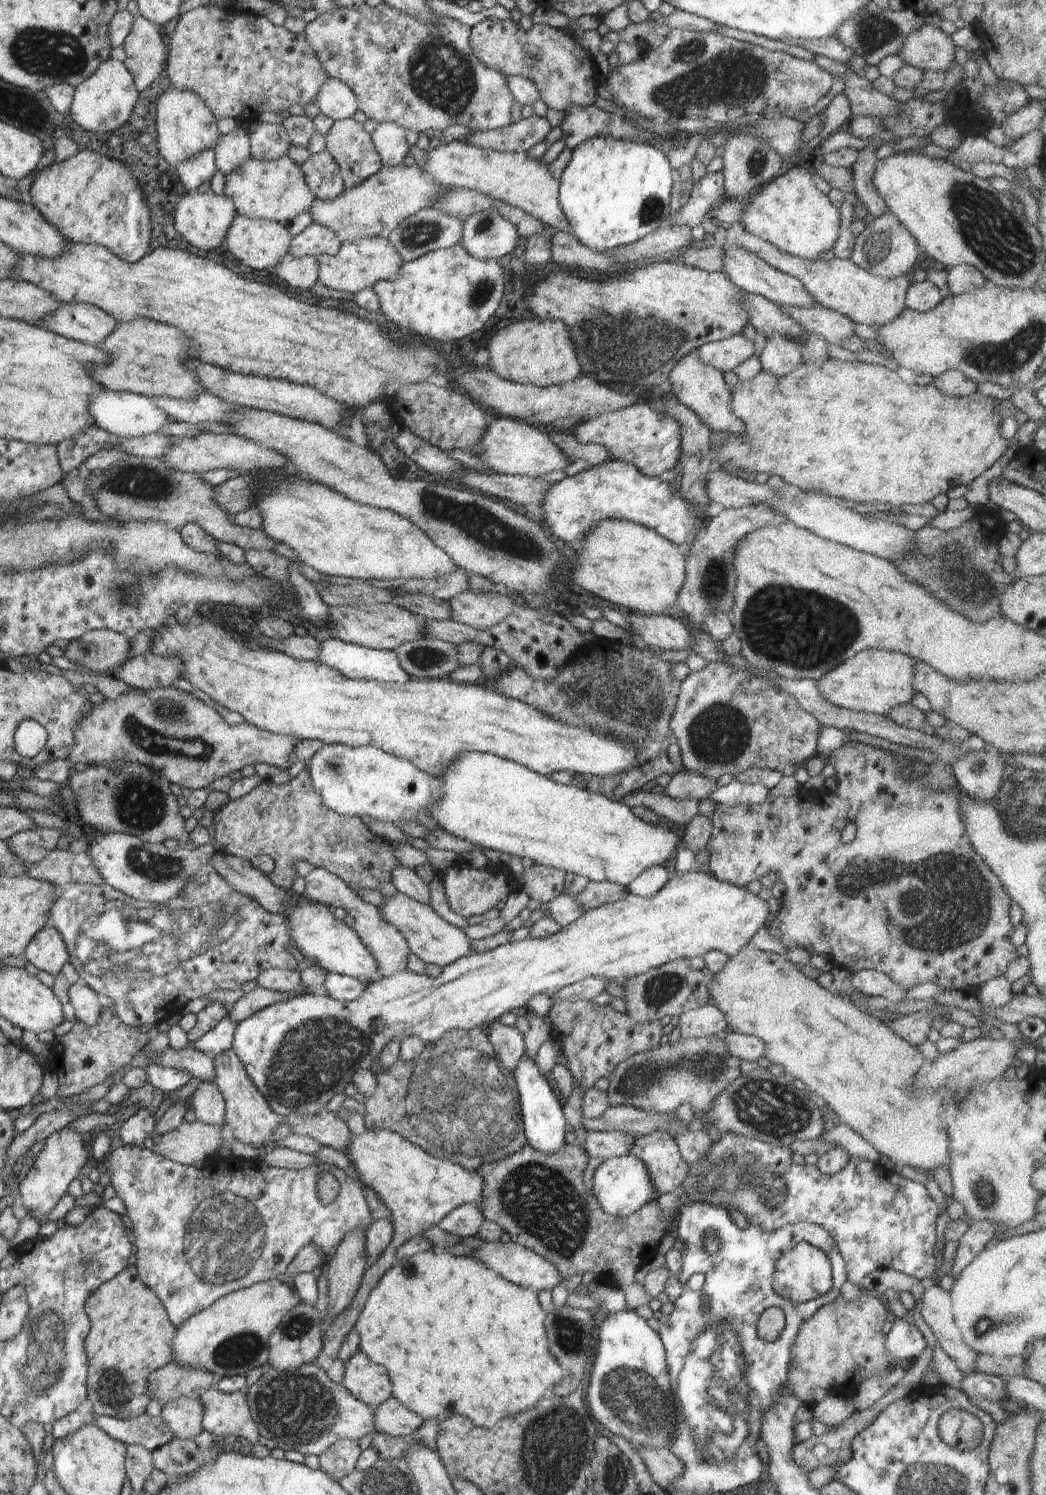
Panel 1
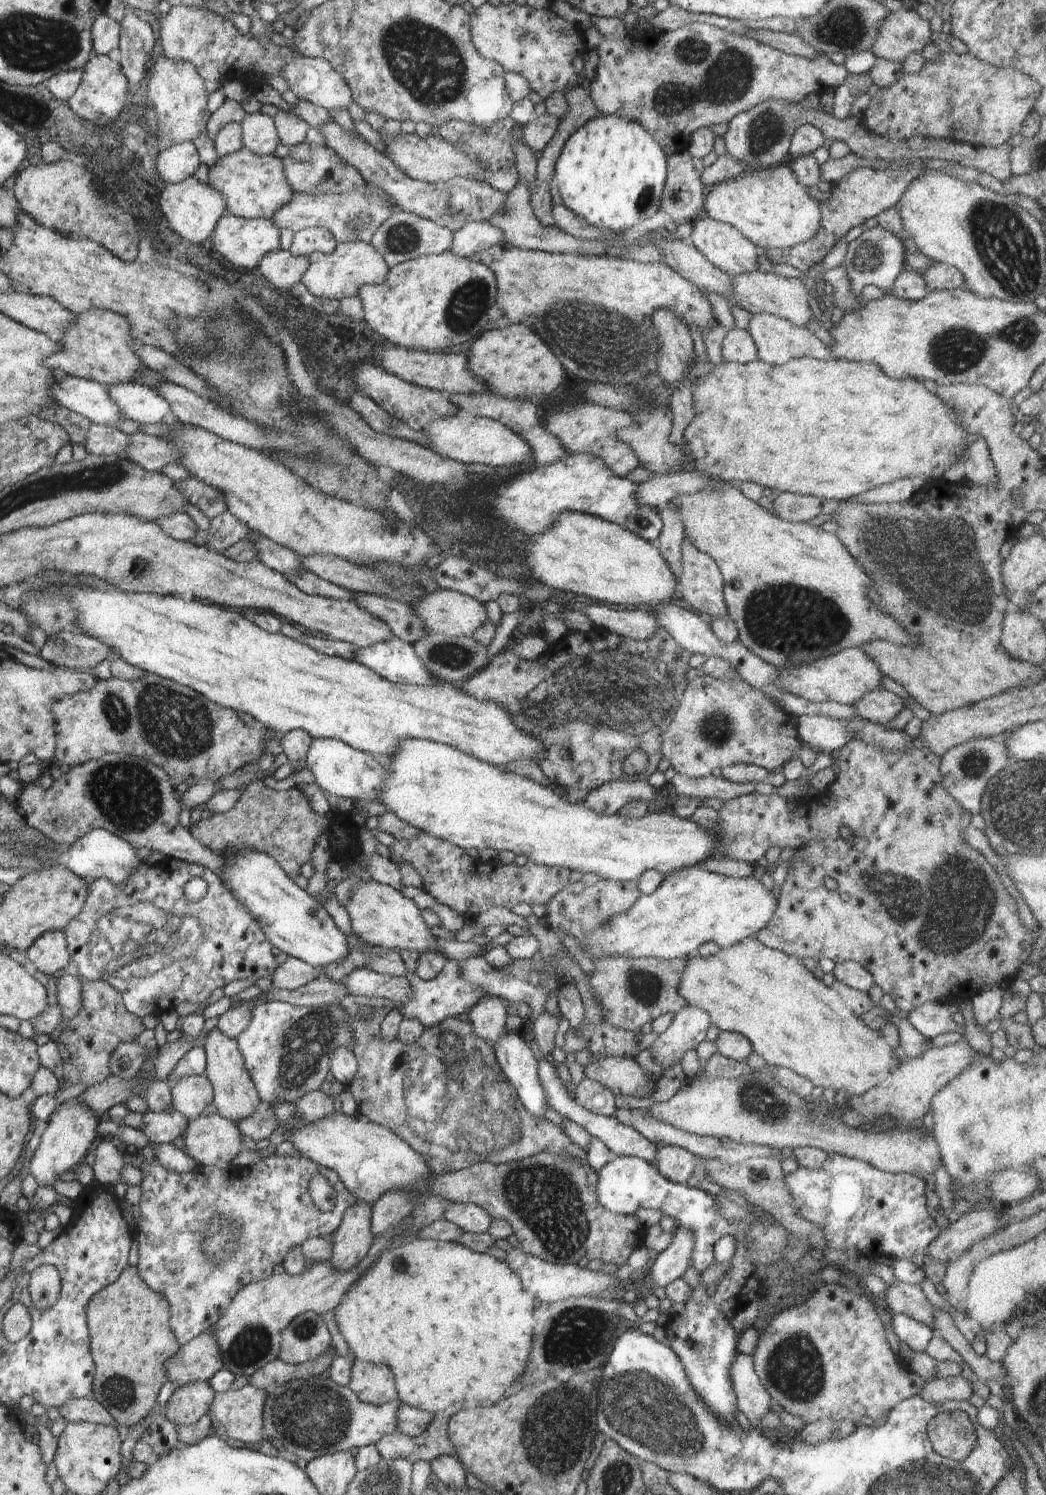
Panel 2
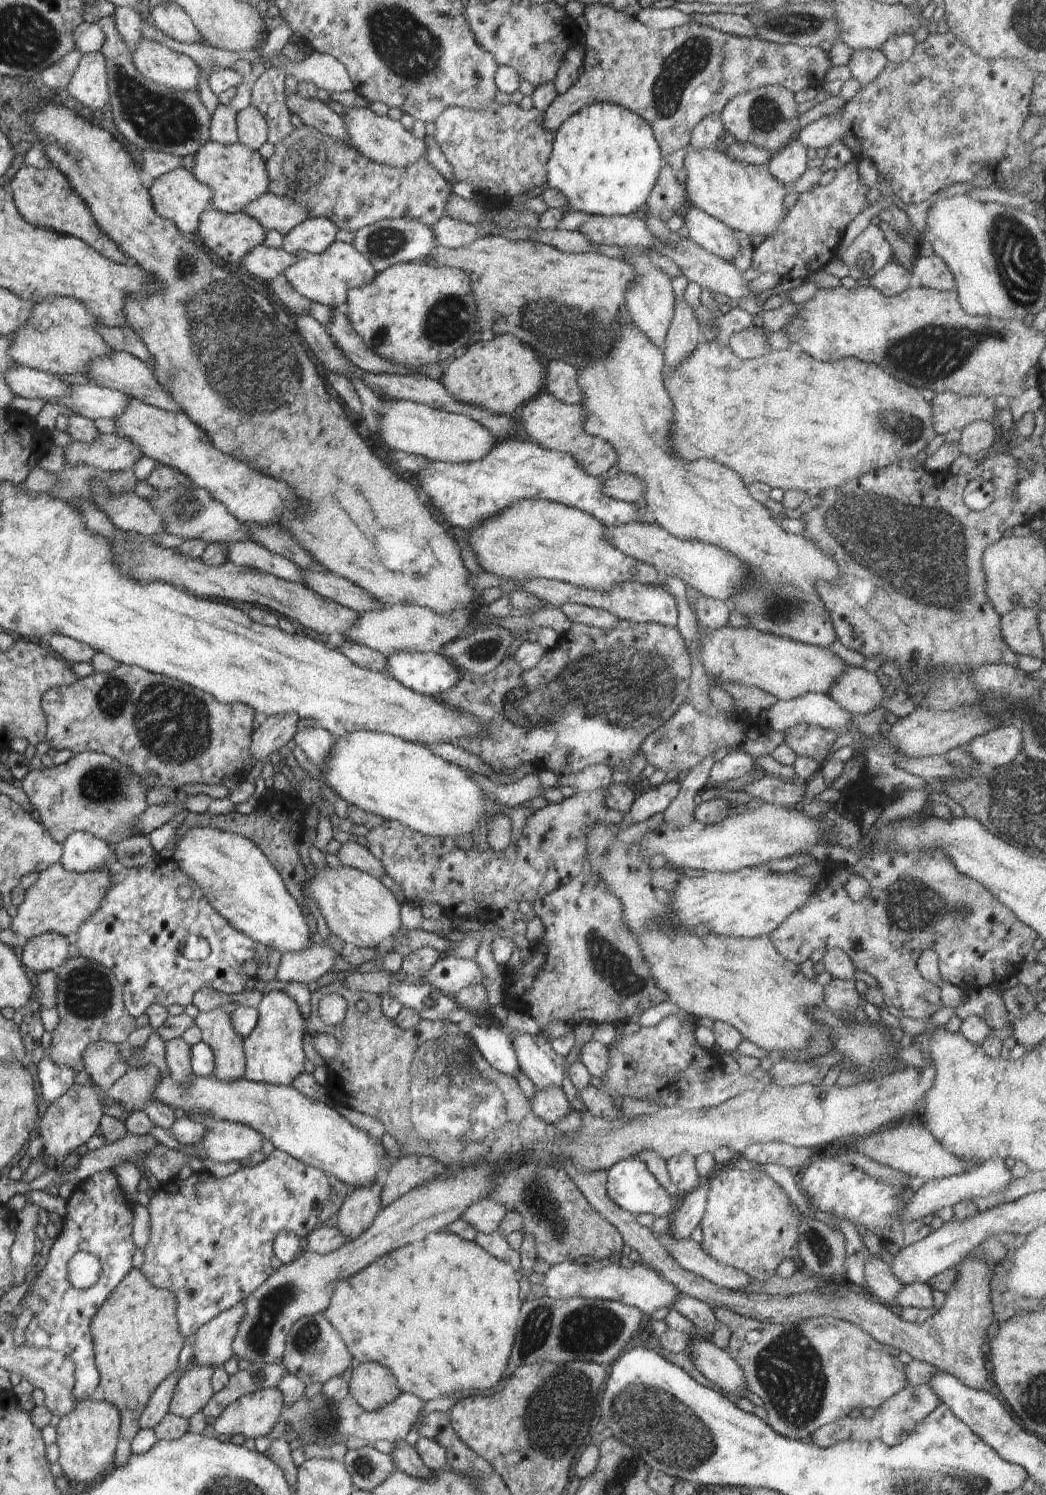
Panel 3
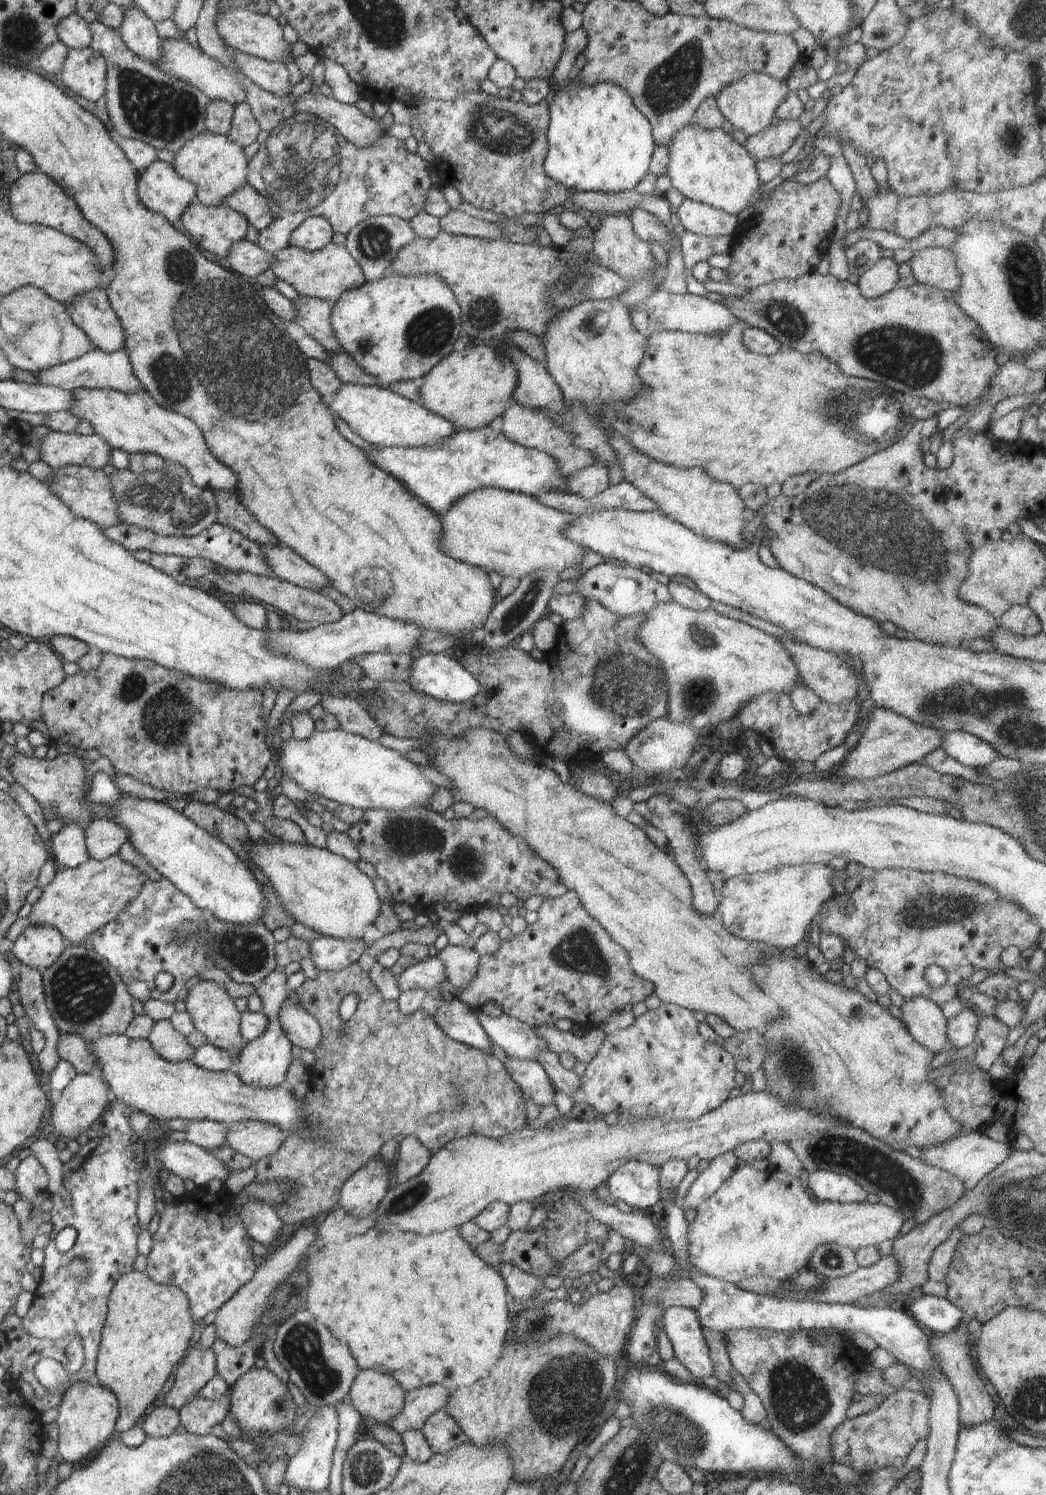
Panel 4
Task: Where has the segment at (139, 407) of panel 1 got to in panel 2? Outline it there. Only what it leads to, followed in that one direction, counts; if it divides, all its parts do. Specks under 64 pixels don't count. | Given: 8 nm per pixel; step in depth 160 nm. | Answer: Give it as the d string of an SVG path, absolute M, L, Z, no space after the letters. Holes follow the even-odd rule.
M58 369L55 378L50 392L60 407L86 417L91 424L116 430L119 422L128 420L128 416L124 416L124 412L116 406L118 402L112 402L101 383L69 376Z

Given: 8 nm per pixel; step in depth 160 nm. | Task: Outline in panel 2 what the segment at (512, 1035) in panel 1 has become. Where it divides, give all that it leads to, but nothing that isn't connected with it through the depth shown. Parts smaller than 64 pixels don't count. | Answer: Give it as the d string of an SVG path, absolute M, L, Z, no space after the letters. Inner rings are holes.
M484 996L468 1010L465 1019L474 1028L476 1036L490 1044L496 1044L502 1034L508 1034L507 1010L507 1004L502 999Z

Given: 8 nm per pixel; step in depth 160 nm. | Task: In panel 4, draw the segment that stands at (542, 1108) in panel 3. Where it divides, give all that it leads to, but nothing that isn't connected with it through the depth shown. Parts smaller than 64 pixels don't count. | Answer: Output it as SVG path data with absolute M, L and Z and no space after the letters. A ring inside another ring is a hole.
M507 1055L503 1064L508 1075L512 1076L512 1080L529 1096L538 1110L542 1110L542 1106L555 1104L557 1090L538 1062L524 1062Z

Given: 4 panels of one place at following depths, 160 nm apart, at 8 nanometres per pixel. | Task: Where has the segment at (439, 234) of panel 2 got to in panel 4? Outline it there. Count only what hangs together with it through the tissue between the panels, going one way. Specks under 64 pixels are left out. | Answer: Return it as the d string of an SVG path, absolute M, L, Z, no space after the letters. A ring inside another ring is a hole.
M378 215L369 217L361 224L358 224L348 235L344 247L348 253L362 268L364 277L367 281L376 281L381 277L389 276L394 273L392 262L396 254L400 252L410 242L416 242L418 236L408 225L406 220L402 220L393 215Z

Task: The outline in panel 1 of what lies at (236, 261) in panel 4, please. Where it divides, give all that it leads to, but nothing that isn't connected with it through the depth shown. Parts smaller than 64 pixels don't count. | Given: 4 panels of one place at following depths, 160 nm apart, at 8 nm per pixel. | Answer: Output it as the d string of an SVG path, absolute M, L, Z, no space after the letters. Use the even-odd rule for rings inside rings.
M288 252L279 264L276 263L270 270L276 276L280 276L280 280L286 282L288 286L305 291L311 290L317 283L319 273L317 264L315 257L296 258Z

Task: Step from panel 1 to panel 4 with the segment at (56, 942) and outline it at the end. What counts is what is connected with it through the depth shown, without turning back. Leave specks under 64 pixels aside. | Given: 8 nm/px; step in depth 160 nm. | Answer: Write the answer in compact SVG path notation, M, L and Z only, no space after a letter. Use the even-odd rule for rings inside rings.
M30 925L8 949L22 966L42 970L53 966L66 947L56 928Z

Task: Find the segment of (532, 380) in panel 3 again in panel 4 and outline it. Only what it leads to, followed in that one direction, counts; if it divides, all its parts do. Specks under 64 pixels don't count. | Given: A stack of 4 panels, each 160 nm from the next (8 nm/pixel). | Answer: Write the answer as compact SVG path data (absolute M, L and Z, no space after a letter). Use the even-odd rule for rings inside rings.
M472 342L461 352L453 351L440 360L420 382L420 406L452 420L461 431L491 425L513 402L518 372L514 362L493 343Z

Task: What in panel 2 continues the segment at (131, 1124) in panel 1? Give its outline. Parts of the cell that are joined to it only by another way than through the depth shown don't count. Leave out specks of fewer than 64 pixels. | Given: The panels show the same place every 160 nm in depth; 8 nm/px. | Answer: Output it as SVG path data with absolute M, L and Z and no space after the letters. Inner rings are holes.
M153 1111L144 1114L144 1122L140 1131L147 1137L150 1143L154 1145L170 1144L184 1135L186 1124L189 1120L180 1112L156 1113Z

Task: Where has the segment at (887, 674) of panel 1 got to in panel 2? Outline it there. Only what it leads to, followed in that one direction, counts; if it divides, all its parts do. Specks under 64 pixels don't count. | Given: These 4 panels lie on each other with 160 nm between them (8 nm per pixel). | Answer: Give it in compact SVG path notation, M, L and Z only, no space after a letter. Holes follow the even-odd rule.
M852 647L848 650L842 650L838 654L820 658L816 662L809 664L796 664L796 666L786 666L778 668L780 676L776 678L780 686L794 696L802 697L810 702L827 702L833 701L840 704L854 706L862 696L868 692L884 688L882 678L886 677L878 664L868 656L868 652L858 647Z

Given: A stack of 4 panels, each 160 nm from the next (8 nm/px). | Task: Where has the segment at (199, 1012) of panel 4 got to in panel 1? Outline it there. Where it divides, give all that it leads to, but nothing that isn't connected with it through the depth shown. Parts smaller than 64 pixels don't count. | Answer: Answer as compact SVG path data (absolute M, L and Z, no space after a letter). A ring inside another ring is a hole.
M230 1047L213 1057L216 1086L220 1089L225 1100L225 1124L227 1132L246 1144L262 1146L264 1140L268 1140L272 1133L281 1125L277 1115L260 1094L256 1085L246 1074L236 1051Z

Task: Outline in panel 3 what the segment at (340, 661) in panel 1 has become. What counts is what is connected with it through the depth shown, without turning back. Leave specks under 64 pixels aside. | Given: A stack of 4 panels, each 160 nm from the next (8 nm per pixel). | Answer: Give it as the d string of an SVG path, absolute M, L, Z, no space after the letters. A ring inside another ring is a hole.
M436 651L426 653L394 652L386 656L386 670L406 689L427 696L446 692L458 685L461 673Z

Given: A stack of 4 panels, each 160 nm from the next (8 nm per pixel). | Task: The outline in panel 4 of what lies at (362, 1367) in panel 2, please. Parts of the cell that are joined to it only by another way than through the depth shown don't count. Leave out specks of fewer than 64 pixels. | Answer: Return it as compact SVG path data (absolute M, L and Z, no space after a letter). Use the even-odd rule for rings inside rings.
M359 1369L349 1391L352 1404L363 1418L388 1423L405 1404L405 1391L390 1376L376 1369Z

